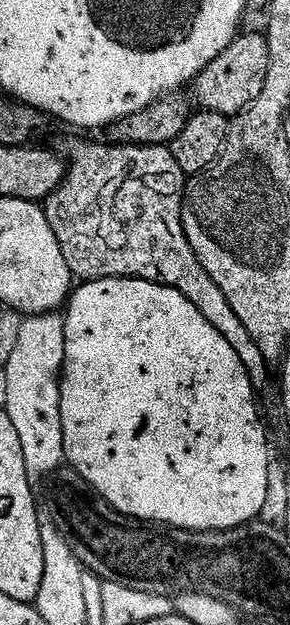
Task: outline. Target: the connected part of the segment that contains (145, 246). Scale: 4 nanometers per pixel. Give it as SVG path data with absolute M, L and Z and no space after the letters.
M98 142L72 143L71 146L67 148L66 154L64 153L65 161L68 163L68 169L66 178L62 181L62 187L60 187L55 194L51 194L44 202L44 209L48 216L48 224L52 224L52 232L56 232L56 240L60 240L60 252L64 252L64 260L68 260L68 268L70 269L71 275L78 280L93 280L96 278L139 278L140 280L148 280L149 282L155 282L161 286L167 286L168 288L176 288L176 292L188 296L188 300L192 300L192 304L196 304L196 308L200 308L200 316L204 316L204 320L208 320L208 324L212 324L212 328L216 328L216 332L220 332L220 336L224 336L224 340L228 340L228 344L232 344L236 356L240 356L240 361L244 364L244 368L252 380L255 391L262 392L262 390L268 389L270 386L271 363L264 356L264 352L260 352L260 348L256 348L256 340L252 340L252 336L248 333L248 328L244 328L244 324L240 324L240 316L236 316L236 312L232 312L232 304L228 304L224 292L220 292L218 285L212 281L212 276L208 276L208 272L204 272L204 266L200 264L200 260L196 260L196 256L192 252L192 246L188 244L188 236L184 236L182 195L186 192L188 175L182 171L180 164L176 164L169 145L105 145L106 146L101 146Z

